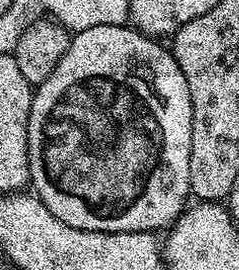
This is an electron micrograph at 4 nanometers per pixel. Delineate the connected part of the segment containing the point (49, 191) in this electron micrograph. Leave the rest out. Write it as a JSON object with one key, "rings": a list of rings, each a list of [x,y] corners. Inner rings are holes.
{"rings":[[[129,24],[105,25],[79,29],[70,38],[64,59],[56,63],[56,71],[44,79],[44,83],[33,90],[30,99],[28,119],[28,155],[30,156],[30,185],[42,200],[44,207],[68,223],[68,227],[80,227],[84,231],[104,231],[105,233],[146,233],[149,229],[162,229],[174,224],[187,208],[190,192],[190,156],[192,155],[192,95],[188,95],[188,79],[176,63],[173,52],[166,49],[161,40],[139,33]]]}

